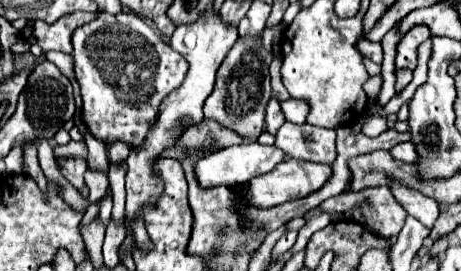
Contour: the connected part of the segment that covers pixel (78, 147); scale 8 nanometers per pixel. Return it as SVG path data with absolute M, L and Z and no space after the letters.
M71 140L65 146L54 145L53 147L55 157L59 156L81 156L87 160L88 151L84 141L76 142Z

